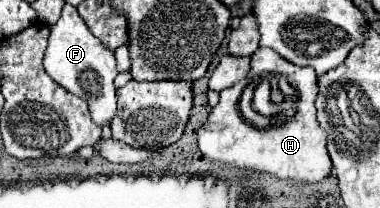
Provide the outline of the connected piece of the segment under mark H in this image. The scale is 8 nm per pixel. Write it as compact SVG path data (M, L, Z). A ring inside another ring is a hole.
M260 47L250 59L250 71L246 79L220 91L218 105L210 109L204 127L198 129L198 147L212 161L242 167L246 171L270 173L280 179L316 183L328 177L332 171L332 161L326 151L326 135L324 131L320 131L320 125L316 121L316 91L316 73L312 71L312 67L298 67L294 63L288 63L286 59L280 59L276 51ZM254 77L268 79L272 83L272 99L282 105L280 115L276 115L278 123L272 123L266 129L250 125L242 117L238 107L238 95L242 95L242 89Z

